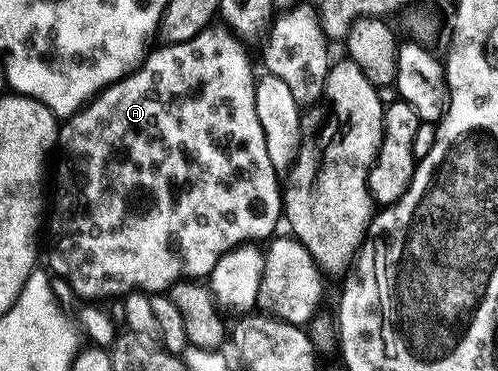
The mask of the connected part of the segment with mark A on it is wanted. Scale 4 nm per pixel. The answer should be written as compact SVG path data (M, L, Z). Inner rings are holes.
M220 22L203 28L194 38L181 44L164 44L157 52L149 51L135 72L105 88L59 125L58 144L68 144L64 188L68 188L72 196L54 200L56 217L50 222L50 232L60 232L60 244L54 244L56 252L47 249L46 260L47 267L68 283L77 297L85 296L85 301L100 302L103 296L123 298L133 290L164 294L181 278L207 277L218 258L232 248L249 242L267 241L277 231L276 223L282 220L282 184L276 181L276 167L270 162L270 154L266 154L266 134L262 134L262 122L258 122L258 110L254 106L257 77L252 76L252 60L244 44L241 37Z

